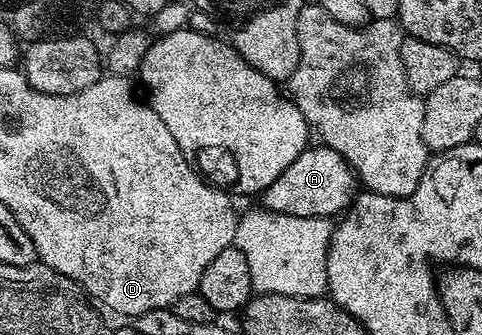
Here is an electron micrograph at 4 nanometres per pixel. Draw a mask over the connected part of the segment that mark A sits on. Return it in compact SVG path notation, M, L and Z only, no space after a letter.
M313 144L295 156L295 160L291 160L291 164L287 164L279 176L275 176L275 180L263 192L263 206L266 210L287 216L329 218L340 215L352 203L358 186L359 179L346 158L327 145Z

